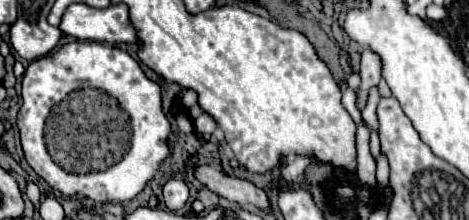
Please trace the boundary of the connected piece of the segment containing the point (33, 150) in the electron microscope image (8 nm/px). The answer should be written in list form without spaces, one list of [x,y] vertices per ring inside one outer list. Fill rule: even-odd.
[[[82,40],[64,44],[58,52],[30,62],[22,80],[22,105],[18,112],[18,130],[24,158],[38,176],[42,176],[54,190],[58,190],[64,196],[82,194],[98,202],[110,202],[110,200],[128,202],[136,198],[154,180],[154,174],[158,172],[160,164],[170,154],[168,138],[172,132],[170,120],[162,110],[160,86],[142,72],[140,64],[118,46],[106,46],[106,44],[82,42]],[[88,84],[90,88],[106,90],[130,114],[132,148],[118,164],[114,164],[106,172],[68,174],[58,164],[54,164],[54,160],[46,150],[44,120],[54,104],[64,100],[70,92],[84,88]]]

